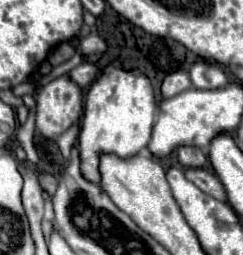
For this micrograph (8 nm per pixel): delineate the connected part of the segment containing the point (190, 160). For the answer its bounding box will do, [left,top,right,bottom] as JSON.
[177,147,207,167]

